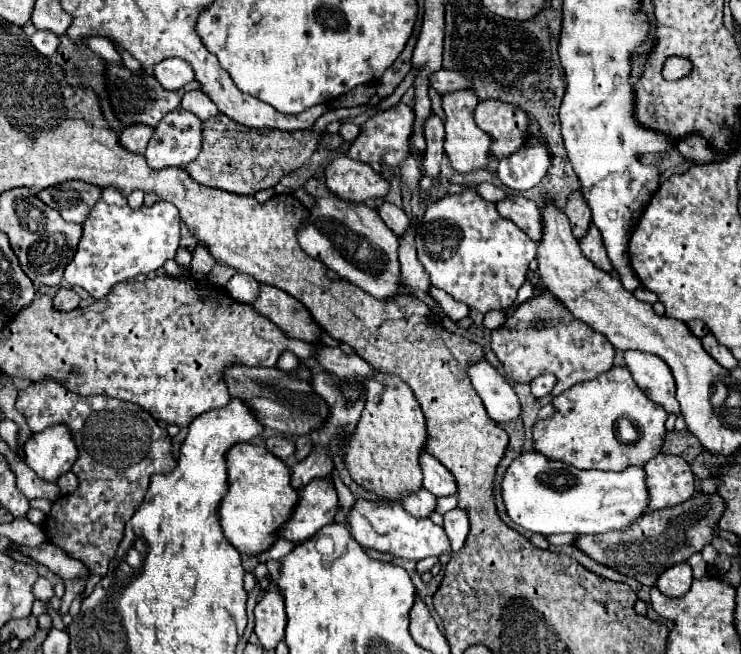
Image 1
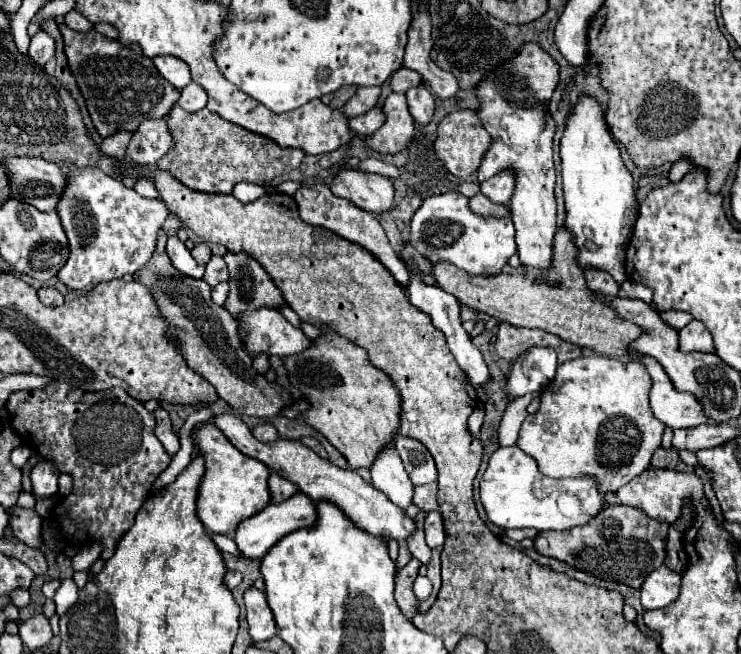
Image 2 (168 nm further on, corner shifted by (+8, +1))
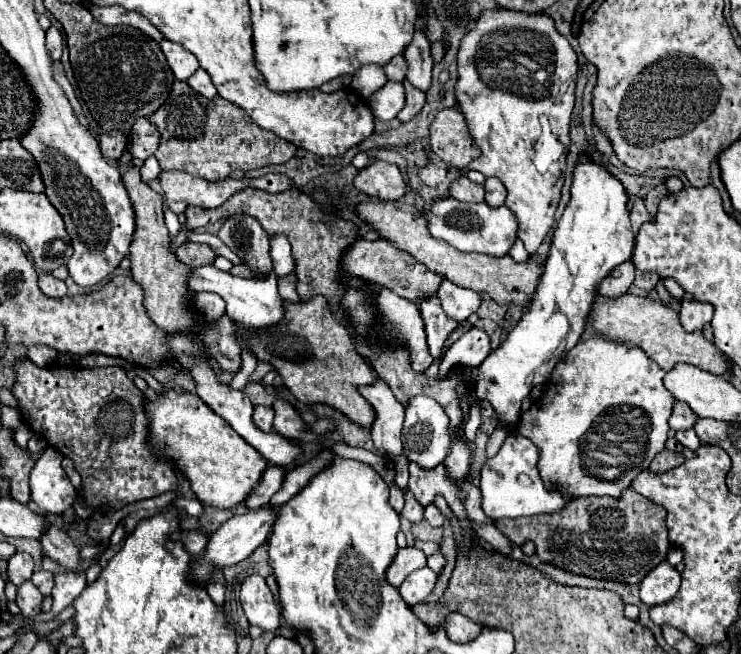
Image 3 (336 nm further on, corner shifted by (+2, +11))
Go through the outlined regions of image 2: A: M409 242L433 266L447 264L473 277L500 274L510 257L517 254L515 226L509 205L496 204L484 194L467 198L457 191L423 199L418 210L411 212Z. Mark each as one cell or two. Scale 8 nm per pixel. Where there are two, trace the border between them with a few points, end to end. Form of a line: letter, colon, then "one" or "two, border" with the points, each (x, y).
A: two, border (469, 199), (469, 206), (481, 215), (510, 217)

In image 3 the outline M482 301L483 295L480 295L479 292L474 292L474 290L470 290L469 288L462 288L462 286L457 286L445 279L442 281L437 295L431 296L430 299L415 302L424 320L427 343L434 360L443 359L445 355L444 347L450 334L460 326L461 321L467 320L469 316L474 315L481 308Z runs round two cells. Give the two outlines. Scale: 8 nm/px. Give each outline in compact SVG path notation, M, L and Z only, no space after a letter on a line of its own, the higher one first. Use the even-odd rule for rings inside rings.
M443 280L437 297L443 308L443 312L450 319L463 321L474 315L481 308L483 295L469 288L462 288L448 280Z
M437 295L431 296L430 299L415 302L415 304L418 306L424 320L427 343L432 358L434 360L443 359L446 340L460 326L461 321L450 319L443 312L440 299Z

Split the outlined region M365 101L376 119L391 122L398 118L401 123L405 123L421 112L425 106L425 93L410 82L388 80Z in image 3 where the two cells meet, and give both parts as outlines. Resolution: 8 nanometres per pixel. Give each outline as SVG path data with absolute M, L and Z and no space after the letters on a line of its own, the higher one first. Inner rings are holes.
M388 80L380 90L365 101L376 119L391 122L398 117L398 113L405 105L403 82Z
M403 81L403 86L406 101L404 108L400 110L397 117L401 123L413 120L421 112L422 107L425 106L425 93L422 89L416 88L407 81Z

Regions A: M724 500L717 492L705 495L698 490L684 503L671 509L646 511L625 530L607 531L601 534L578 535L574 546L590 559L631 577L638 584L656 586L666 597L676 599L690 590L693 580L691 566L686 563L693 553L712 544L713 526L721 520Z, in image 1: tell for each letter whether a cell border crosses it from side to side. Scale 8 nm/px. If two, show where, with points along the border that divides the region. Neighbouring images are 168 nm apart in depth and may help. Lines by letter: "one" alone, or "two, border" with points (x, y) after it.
A: two, border (685, 562), (677, 562), (670, 566), (656, 579), (655, 585)

